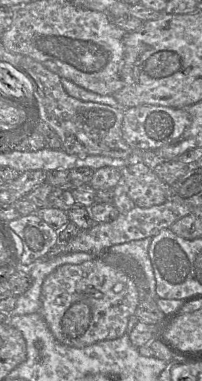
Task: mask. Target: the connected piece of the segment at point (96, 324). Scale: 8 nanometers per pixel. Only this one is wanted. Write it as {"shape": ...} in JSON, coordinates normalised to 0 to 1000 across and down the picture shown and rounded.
{"shape":[[[465,677],[396,693],[322,693],[252,714],[208,745],[193,822],[287,898],[342,911],[406,913],[604,885],[683,795],[688,766],[658,732],[609,706],[520,688],[505,677]]]}

